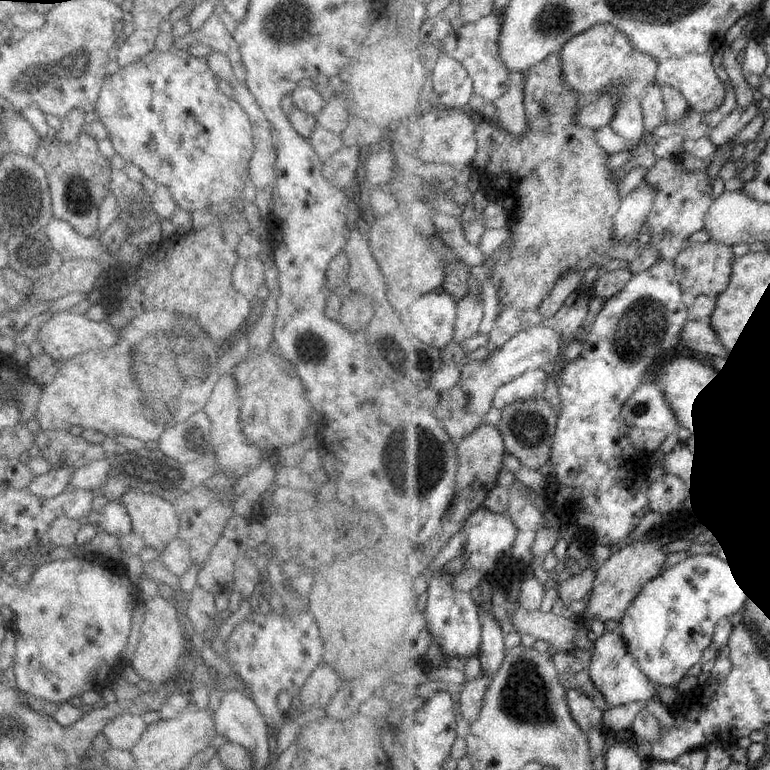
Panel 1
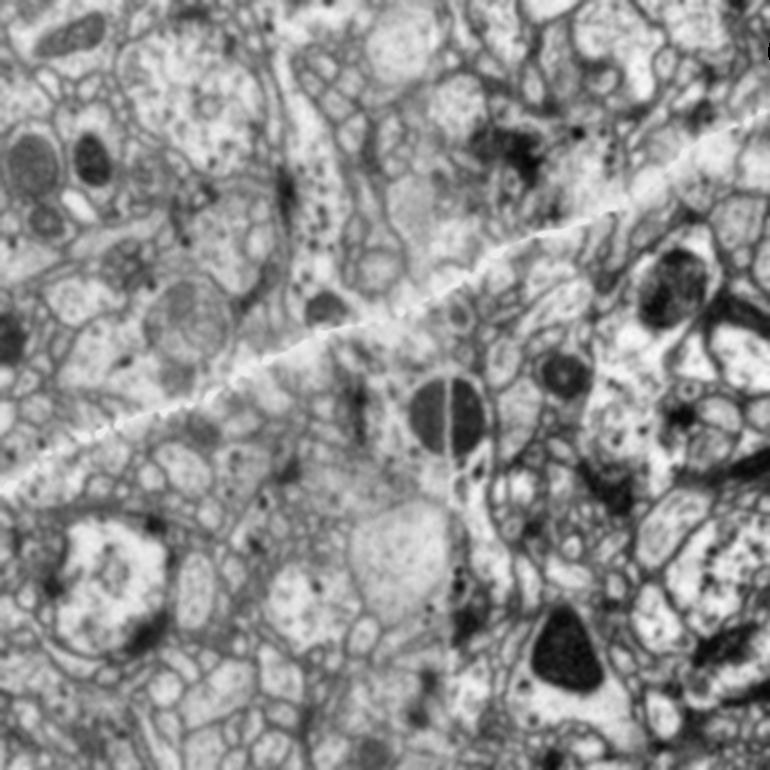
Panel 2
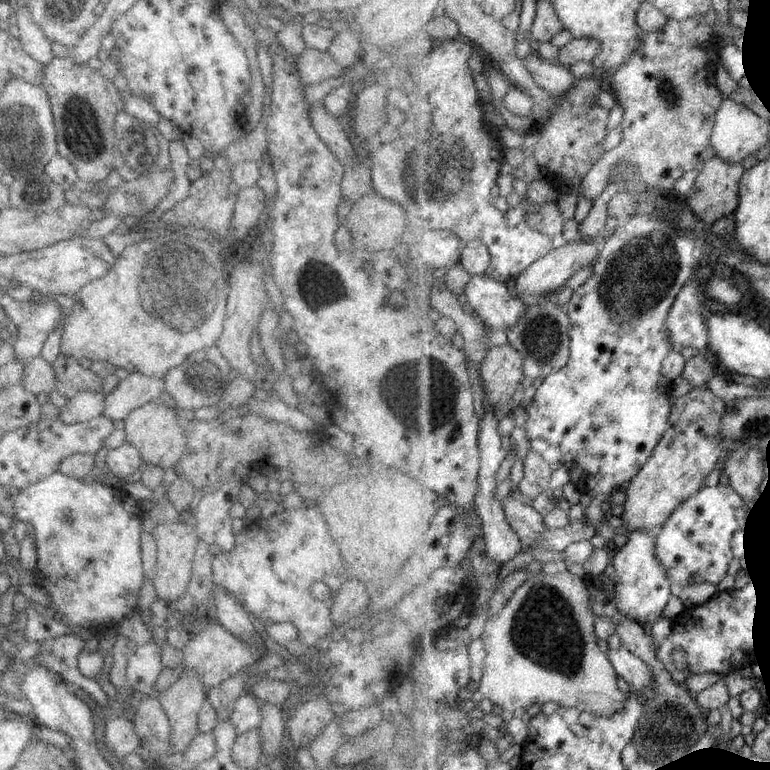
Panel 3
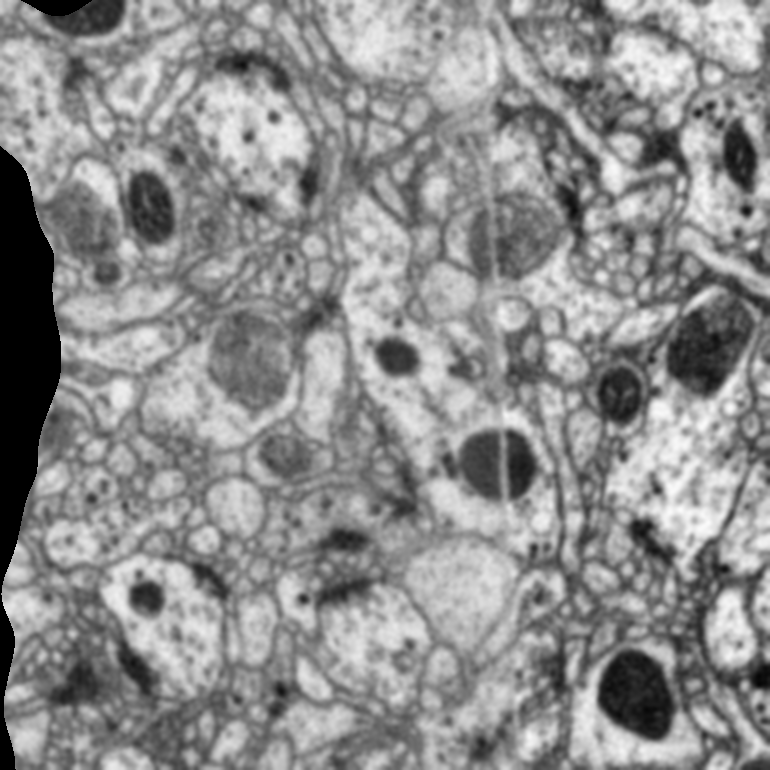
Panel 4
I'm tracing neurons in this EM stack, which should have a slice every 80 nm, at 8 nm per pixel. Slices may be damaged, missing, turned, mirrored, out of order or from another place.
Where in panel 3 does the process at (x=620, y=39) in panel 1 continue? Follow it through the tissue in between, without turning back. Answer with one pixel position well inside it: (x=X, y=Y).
(x=595, y=3)

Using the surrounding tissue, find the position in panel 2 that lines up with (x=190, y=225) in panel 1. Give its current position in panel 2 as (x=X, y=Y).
(x=206, y=193)

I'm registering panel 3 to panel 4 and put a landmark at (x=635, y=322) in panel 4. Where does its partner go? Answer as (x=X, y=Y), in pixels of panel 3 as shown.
(x=561, y=257)

